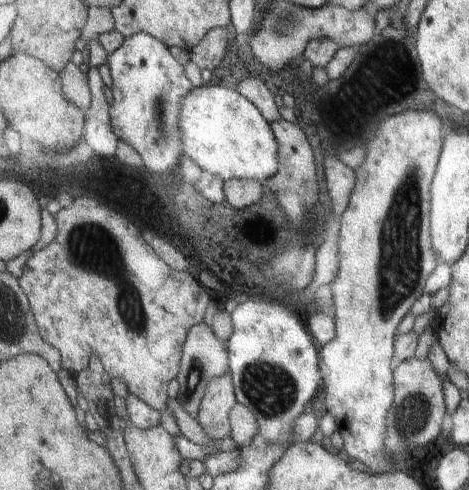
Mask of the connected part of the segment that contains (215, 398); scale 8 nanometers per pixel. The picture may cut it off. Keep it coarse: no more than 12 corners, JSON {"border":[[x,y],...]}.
{"border":[[231,372],[211,380],[196,419],[210,443],[232,436]]}

